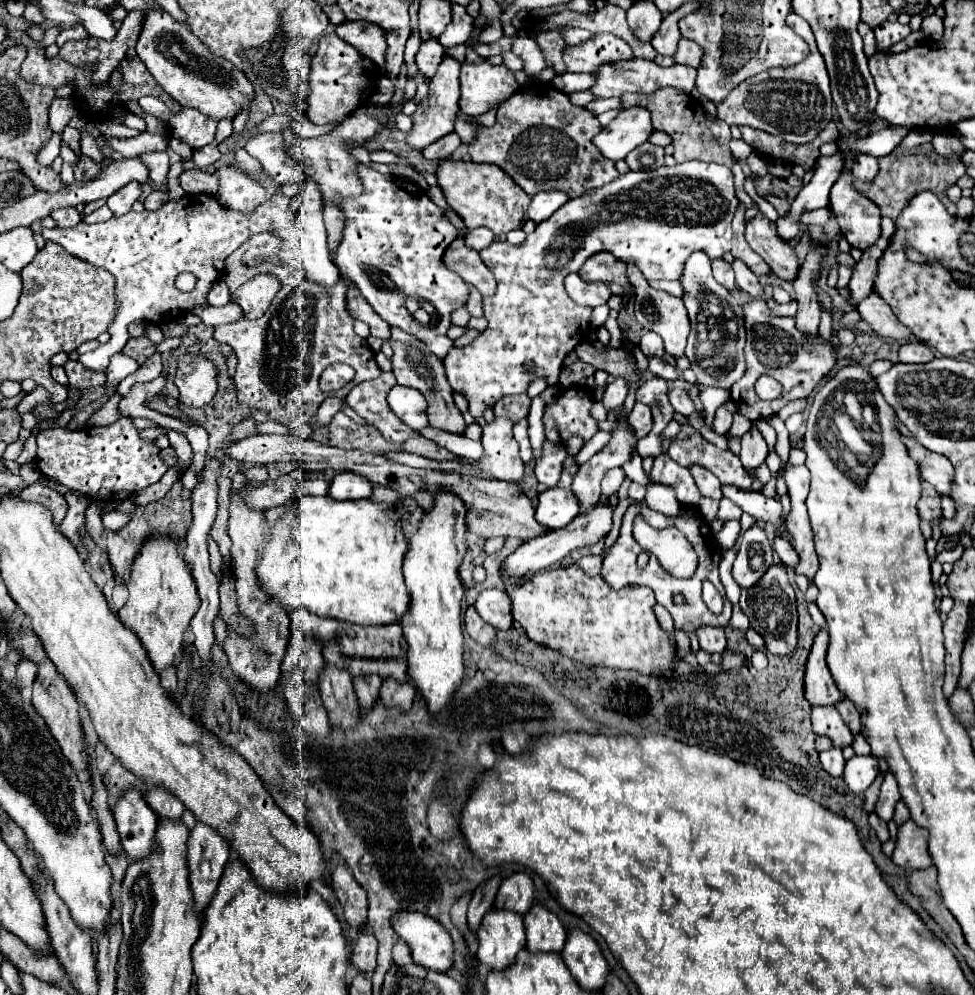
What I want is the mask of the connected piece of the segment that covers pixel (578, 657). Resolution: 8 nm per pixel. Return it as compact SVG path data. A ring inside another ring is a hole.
M571 564L567 568L537 572L529 580L523 580L519 584L509 584L507 592L513 602L513 618L523 624L531 640L548 648L555 648L589 668L605 666L613 670L637 670L649 676L669 676L667 670L677 660L671 636L659 626L653 614L655 596L653 590L647 586L637 586L631 590L623 588L615 592L605 584L601 576L587 576L581 568Z

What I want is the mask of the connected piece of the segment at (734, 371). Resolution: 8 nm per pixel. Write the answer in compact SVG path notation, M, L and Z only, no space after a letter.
M693 252L687 258L679 282L683 286L683 302L691 320L691 334L687 338L685 356L689 358L691 370L697 376L697 386L707 384L729 390L745 370L745 326L741 304L711 276L711 260L705 252Z

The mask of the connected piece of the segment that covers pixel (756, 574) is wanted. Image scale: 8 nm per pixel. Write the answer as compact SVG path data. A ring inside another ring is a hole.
M751 526L747 532L743 532L741 548L737 552L735 564L733 564L733 578L735 582L745 590L757 584L761 576L769 570L773 564L773 548L767 540L765 530L759 526Z

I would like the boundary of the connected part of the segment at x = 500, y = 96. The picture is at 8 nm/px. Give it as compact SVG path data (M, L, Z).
M487 60L481 64L465 62L461 68L461 112L469 118L483 116L505 102L517 88L515 74L507 66L491 66Z

